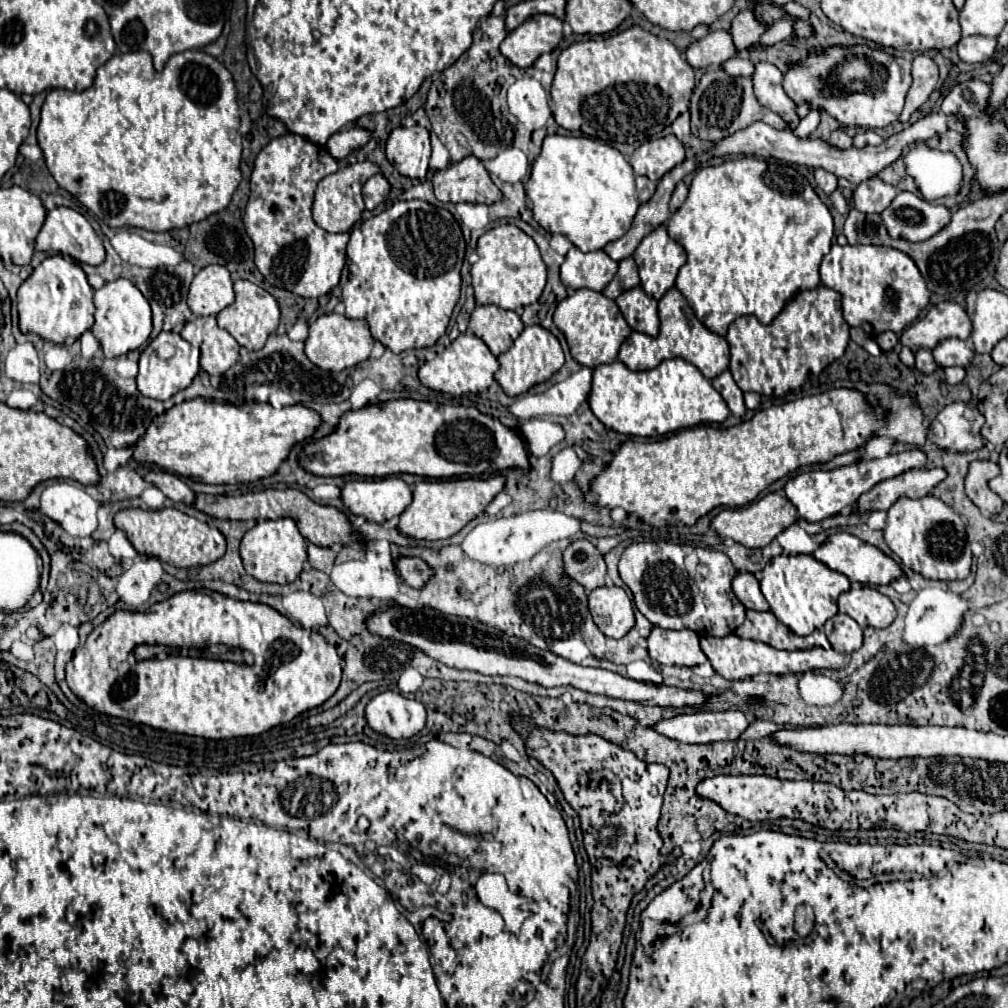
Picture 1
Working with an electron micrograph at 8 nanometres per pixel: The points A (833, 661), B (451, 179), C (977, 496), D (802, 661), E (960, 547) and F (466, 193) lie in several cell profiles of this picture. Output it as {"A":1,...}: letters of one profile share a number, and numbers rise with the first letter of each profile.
{"A":1,"B":2,"C":3,"D":1,"E":4,"F":2}

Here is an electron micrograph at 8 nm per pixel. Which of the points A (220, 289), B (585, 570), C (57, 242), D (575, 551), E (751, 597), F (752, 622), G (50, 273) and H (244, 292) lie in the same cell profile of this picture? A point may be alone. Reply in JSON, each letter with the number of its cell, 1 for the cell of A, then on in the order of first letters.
{"A":1,"B":2,"C":3,"D":2,"E":4,"F":5,"G":6,"H":7}

